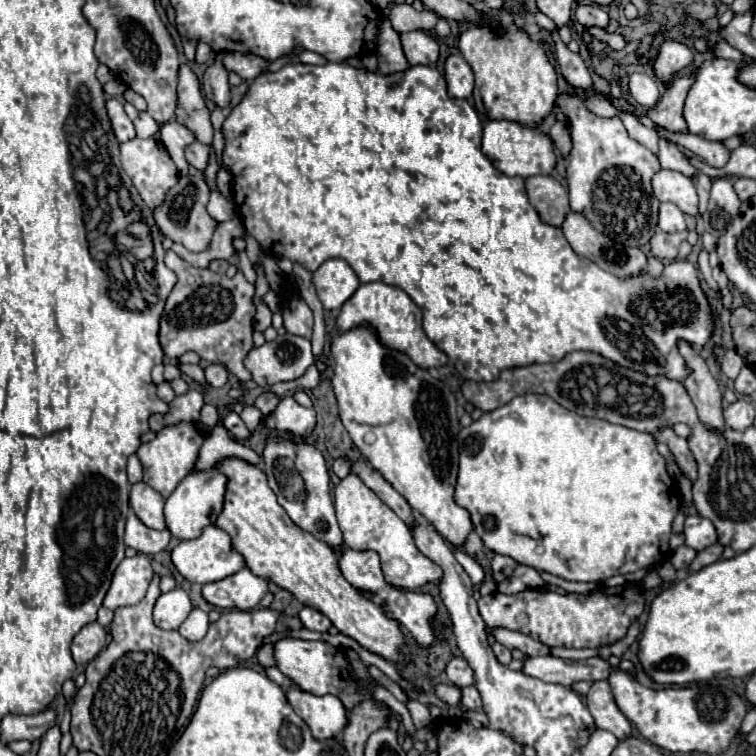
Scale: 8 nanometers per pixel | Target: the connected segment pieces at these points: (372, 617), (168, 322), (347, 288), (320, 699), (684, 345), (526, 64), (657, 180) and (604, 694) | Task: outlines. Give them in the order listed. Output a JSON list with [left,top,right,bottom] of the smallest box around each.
[[215,457,405,663],[159,249,255,381],[313,259,359,311],[287,687,347,741],[677,339,725,431],[459,25,557,127],[653,169,699,217],[587,681,631,739]]

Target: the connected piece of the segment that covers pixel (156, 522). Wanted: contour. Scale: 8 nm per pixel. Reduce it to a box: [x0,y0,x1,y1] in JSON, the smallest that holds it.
[129,483,165,529]

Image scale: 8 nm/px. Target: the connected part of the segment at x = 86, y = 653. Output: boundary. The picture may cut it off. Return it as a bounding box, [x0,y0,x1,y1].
[71,621,105,665]

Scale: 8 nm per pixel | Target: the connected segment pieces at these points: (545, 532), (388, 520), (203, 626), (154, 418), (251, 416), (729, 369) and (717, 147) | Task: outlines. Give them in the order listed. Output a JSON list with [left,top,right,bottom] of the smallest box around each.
[[455,395,681,583],[335,473,441,589],[179,609,209,641],[149,391,203,431],[241,411,263,431],[721,349,741,379],[661,131,731,167]]

